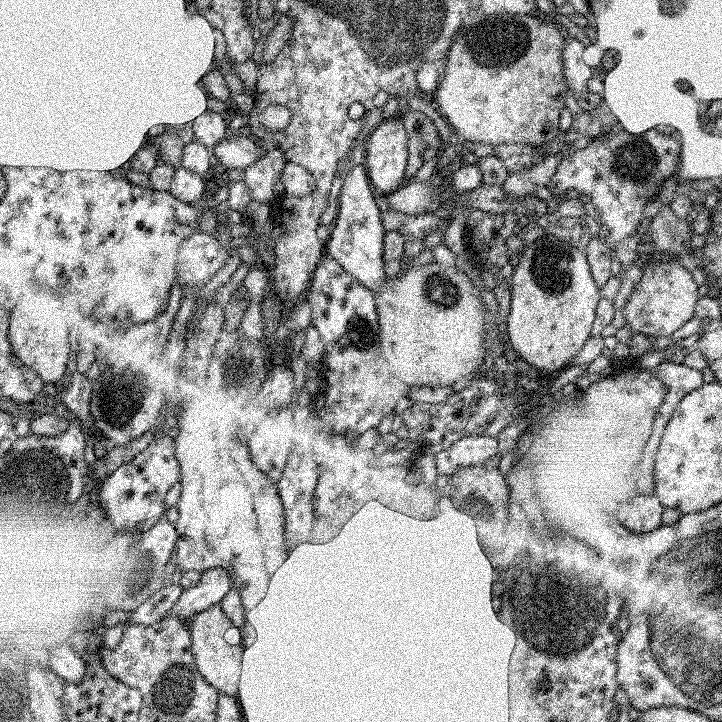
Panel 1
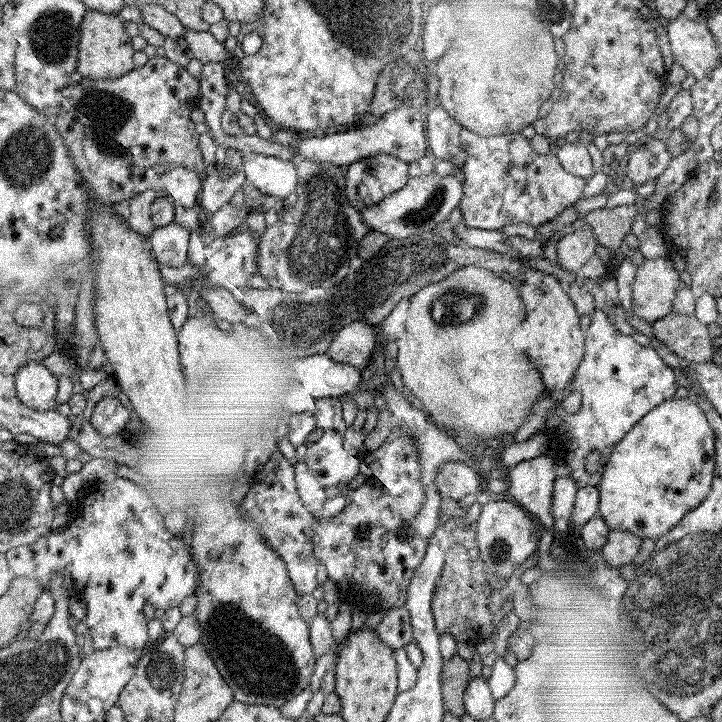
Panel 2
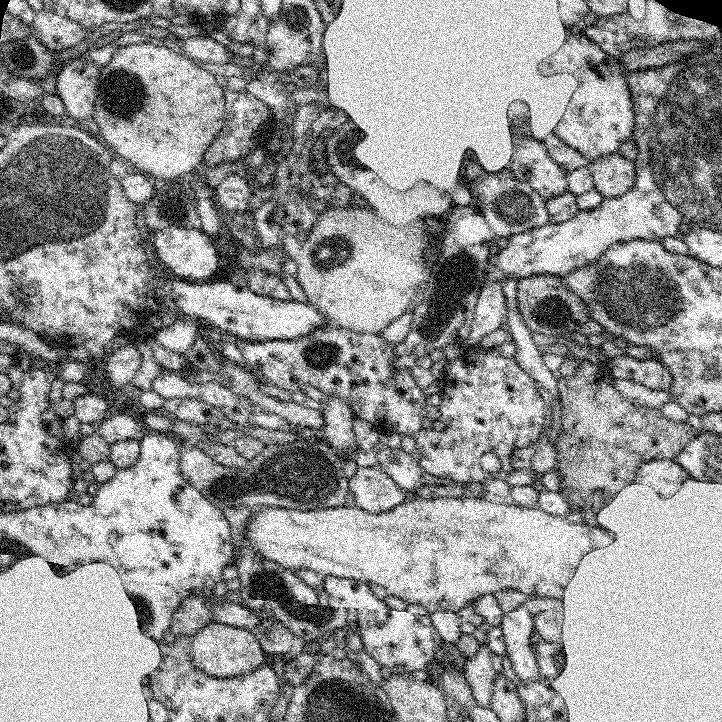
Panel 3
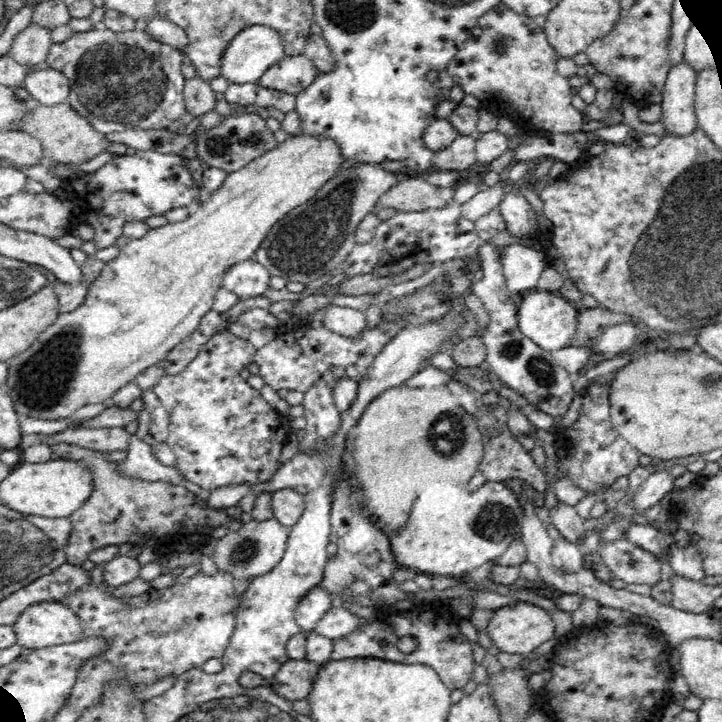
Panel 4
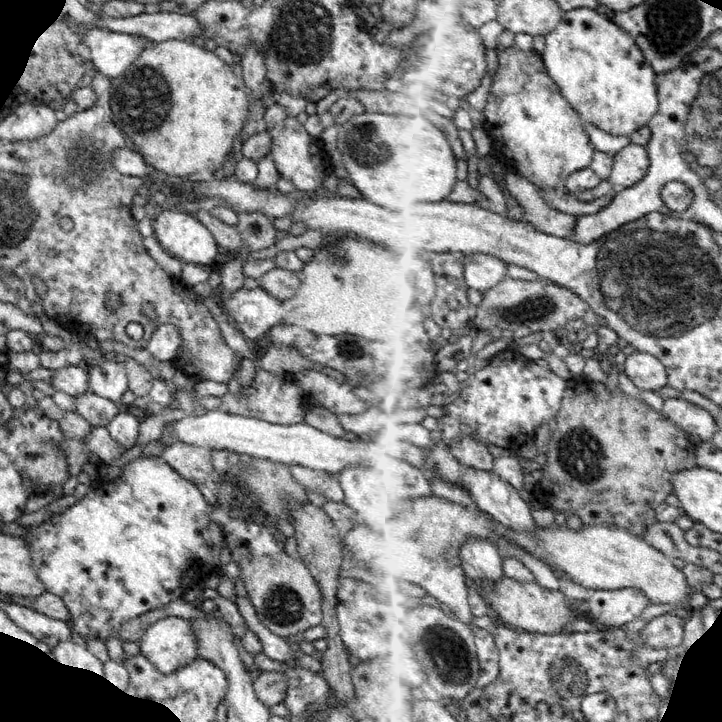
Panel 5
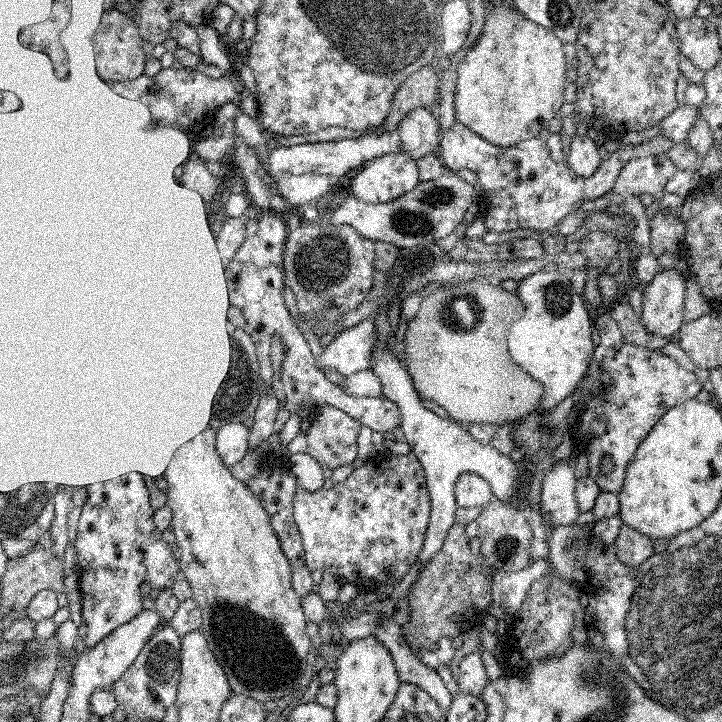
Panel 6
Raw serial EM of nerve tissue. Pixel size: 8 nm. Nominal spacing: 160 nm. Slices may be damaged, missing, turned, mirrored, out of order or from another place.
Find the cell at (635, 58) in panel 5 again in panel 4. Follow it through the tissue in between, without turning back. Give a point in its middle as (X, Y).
(383, 708)

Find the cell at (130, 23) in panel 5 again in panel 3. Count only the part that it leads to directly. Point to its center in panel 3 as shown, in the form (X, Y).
(203, 49)

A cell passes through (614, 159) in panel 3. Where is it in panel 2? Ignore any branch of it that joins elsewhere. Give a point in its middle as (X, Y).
(623, 547)

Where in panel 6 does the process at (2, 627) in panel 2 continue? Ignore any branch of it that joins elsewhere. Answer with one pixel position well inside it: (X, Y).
(39, 570)

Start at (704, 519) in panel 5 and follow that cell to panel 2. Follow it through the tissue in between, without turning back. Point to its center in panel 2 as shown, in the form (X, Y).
(366, 676)

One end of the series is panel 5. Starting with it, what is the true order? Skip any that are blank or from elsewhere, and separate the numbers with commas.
5, 1, 3, 4, 6, 2

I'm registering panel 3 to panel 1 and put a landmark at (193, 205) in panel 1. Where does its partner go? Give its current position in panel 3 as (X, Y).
(140, 442)

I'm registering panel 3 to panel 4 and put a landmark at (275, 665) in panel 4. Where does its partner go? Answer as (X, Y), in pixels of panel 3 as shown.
(625, 207)

